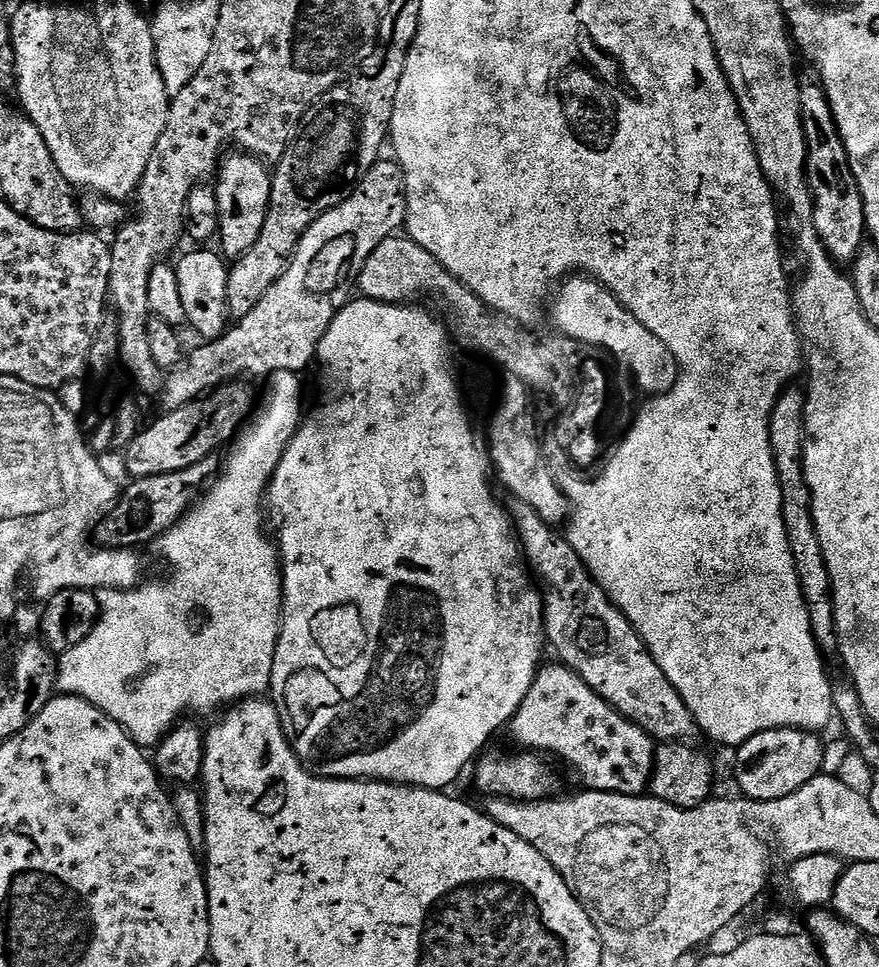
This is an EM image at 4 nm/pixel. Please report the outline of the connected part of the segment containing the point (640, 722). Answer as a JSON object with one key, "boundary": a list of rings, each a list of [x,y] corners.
{"boundary":[[[513,499],[511,503],[510,515],[527,567],[544,587],[544,632],[550,648],[560,655],[557,656],[559,663],[577,672],[594,694],[610,702],[610,706],[627,720],[646,730],[653,740],[691,741],[698,729],[686,702],[682,702],[678,690],[670,686],[670,678],[662,674],[662,666],[654,662],[632,623],[592,577],[574,546],[570,546],[567,535],[560,533],[559,536],[556,533],[559,531],[542,522],[526,502]]]}

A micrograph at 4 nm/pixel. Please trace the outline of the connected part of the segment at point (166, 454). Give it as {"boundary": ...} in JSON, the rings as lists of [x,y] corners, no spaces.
{"boundary":[[[247,383],[225,384],[223,388],[217,388],[173,412],[160,414],[149,428],[141,427],[122,456],[129,477],[141,480],[154,474],[186,470],[186,466],[194,466],[213,455],[223,440],[231,441],[237,428],[245,421],[248,407],[249,410],[253,407],[252,392],[244,384]]]}

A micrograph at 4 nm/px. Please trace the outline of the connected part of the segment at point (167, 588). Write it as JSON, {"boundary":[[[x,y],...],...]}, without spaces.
{"boundary":[[[276,372],[272,375],[267,381],[268,397],[265,398],[264,405],[260,409],[259,407],[255,409],[257,412],[252,424],[245,423],[239,429],[231,445],[233,448],[228,452],[228,464],[226,460],[222,471],[211,481],[210,487],[193,504],[191,510],[168,533],[160,537],[158,541],[160,554],[172,567],[172,577],[169,580],[152,580],[149,584],[144,582],[135,588],[103,589],[99,593],[100,621],[93,626],[92,633],[85,640],[77,639],[72,647],[59,657],[56,674],[57,689],[65,696],[77,696],[98,706],[98,710],[114,718],[114,722],[118,722],[128,731],[128,737],[145,750],[155,749],[167,732],[174,725],[181,723],[182,718],[187,717],[189,713],[212,712],[215,708],[224,710],[241,700],[263,697],[271,689],[274,654],[280,641],[280,621],[284,615],[284,570],[279,547],[274,543],[273,537],[272,540],[268,537],[268,532],[264,529],[264,512],[266,516],[266,493],[268,485],[272,482],[272,475],[280,459],[284,457],[284,451],[306,412],[304,388],[300,385],[300,380],[301,377],[295,372]]]}

